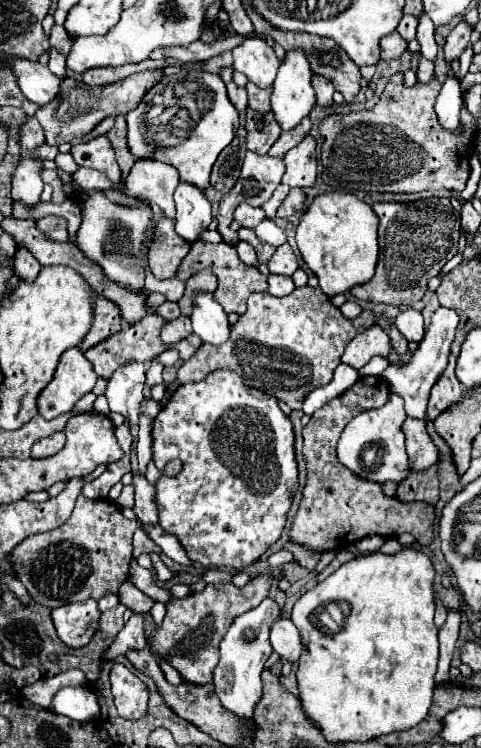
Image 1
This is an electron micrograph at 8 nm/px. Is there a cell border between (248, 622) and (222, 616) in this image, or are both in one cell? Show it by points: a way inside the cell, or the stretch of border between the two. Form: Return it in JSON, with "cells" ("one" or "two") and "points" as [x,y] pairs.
{"cells":"two","points":[[212,683],[213,671],[219,662],[219,643],[227,634],[229,627],[239,615],[255,609],[257,605],[261,604],[263,599],[268,597]]}

